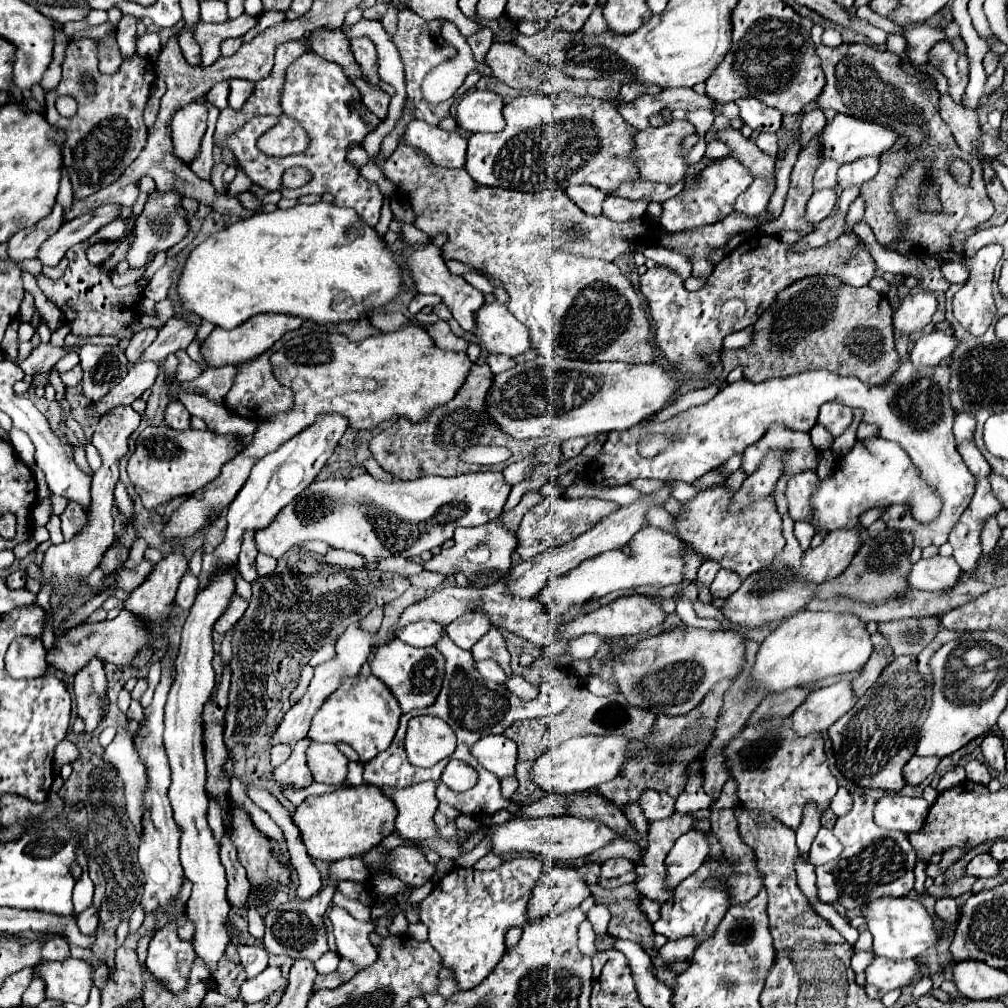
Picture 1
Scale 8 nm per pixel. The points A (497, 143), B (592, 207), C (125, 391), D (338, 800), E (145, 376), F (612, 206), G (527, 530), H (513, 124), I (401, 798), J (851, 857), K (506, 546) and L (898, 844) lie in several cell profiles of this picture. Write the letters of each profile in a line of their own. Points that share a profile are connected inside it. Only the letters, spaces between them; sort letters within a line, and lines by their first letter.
A H
B
C E
D
F
G
I
J L
K

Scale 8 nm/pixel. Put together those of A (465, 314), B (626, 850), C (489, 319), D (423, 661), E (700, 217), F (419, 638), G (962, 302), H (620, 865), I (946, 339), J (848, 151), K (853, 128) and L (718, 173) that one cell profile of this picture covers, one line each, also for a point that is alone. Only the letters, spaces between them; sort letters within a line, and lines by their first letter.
A
B
C
D
E L
F
G
H
I
J K

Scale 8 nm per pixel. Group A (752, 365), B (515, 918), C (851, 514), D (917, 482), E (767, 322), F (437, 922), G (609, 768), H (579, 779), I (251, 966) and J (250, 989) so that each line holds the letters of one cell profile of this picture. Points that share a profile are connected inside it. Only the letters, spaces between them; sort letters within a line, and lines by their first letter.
A E
B F
C D
G H
I
J

